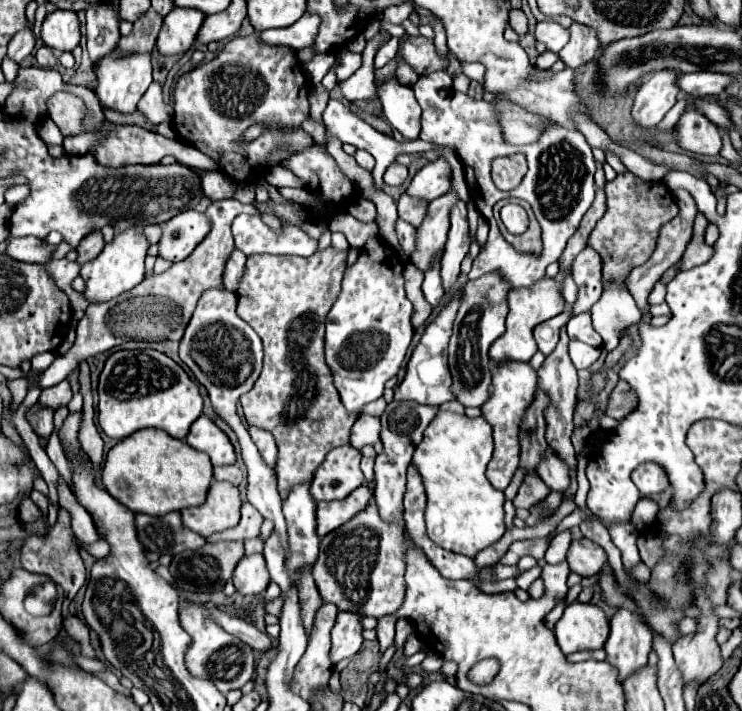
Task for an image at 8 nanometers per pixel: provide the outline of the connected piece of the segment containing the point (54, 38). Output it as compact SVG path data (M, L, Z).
M55 10L43 20L41 38L45 46L59 50L59 52L71 52L81 38L79 32L79 18L71 10Z

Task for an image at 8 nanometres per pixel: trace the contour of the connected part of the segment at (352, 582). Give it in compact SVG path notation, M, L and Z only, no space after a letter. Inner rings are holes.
M371 502L353 520L349 520L341 528L337 528L337 530L329 532L325 538L321 538L321 552L313 566L313 578L315 578L317 590L323 598L323 602L335 604L341 612L353 612L353 614L361 614L361 616L379 618L385 614L393 614L401 606L403 596L405 596L405 582L403 582L405 546L401 540L403 540L401 528L395 524L385 524L377 514L375 502Z

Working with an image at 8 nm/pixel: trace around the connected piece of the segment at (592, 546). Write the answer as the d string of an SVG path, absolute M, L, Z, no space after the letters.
M581 538L571 542L567 552L567 564L571 572L577 572L579 576L593 576L601 572L601 568L607 564L607 554L599 544Z

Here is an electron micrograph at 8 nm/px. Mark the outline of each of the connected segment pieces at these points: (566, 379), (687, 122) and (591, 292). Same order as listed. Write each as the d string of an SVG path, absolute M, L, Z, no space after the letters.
M561 328L561 338L559 338L559 344L557 348L553 350L553 354L549 354L543 362L543 366L537 370L537 376L539 376L539 386L541 390L545 390L551 398L549 402L549 408L545 412L545 418L547 418L547 442L549 446L557 452L557 456L569 466L569 470L575 470L577 468L577 458L575 458L575 450L573 450L573 444L571 444L571 434L573 434L573 410L575 410L575 404L577 404L577 370L569 358L569 352L567 352L567 344L569 344L569 338L567 338L567 332L565 328Z
M687 110L677 126L675 126L677 142L681 148L693 154L707 154L719 156L721 154L721 130L715 126L707 116L699 114L697 110Z
M585 248L573 262L573 280L579 286L579 298L573 304L573 314L589 312L603 292L601 256L593 248Z

